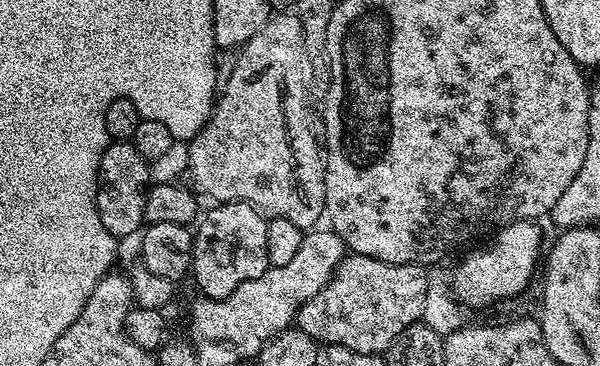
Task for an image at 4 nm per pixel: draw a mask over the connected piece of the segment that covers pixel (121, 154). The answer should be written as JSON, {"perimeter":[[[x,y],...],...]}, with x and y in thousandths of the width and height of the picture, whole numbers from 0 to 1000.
{"perimeter":[[[185,385],[178,396],[163,462],[160,557],[173,623],[180,623],[180,634],[187,634],[193,653],[208,656],[215,639],[228,642],[238,626],[243,607],[243,522],[253,497],[250,459],[252,445],[227,410],[220,388]]]}

